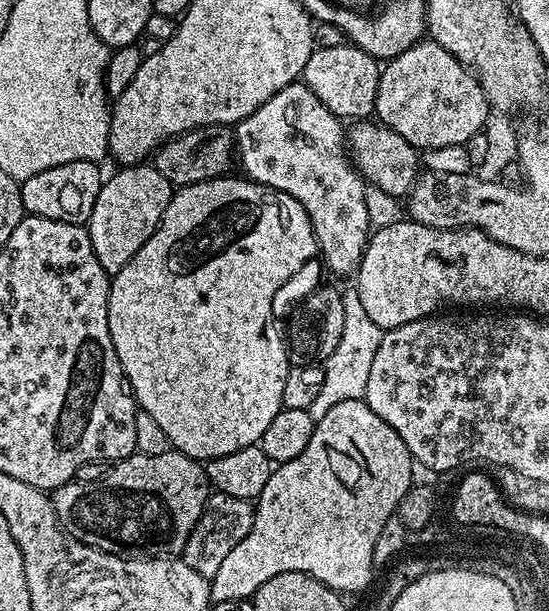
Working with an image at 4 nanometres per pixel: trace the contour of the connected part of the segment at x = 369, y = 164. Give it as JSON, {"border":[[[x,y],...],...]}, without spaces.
{"border":[[[359,119],[354,122],[355,125],[346,130],[345,140],[349,150],[351,162],[355,164],[355,170],[362,175],[367,185],[376,185],[381,191],[385,191],[393,199],[406,198],[411,192],[411,188],[415,186],[415,181],[421,176],[421,153],[415,149],[405,139],[401,139],[401,135],[397,135],[397,131],[393,131],[387,125],[376,123],[371,119]]]}

